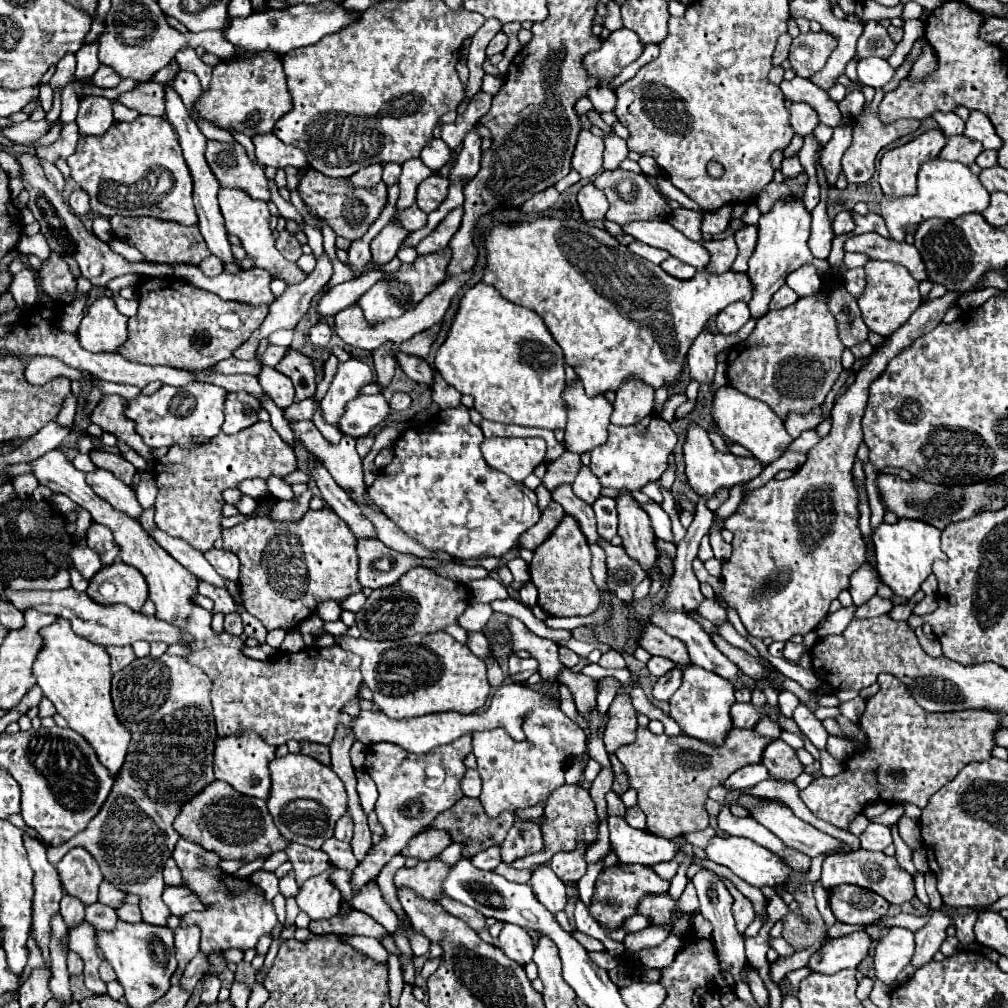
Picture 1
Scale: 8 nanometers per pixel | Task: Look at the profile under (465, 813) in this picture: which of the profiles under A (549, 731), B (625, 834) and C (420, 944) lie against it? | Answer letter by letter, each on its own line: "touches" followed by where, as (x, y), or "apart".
A: touches (487, 815)
B: apart
C: apart

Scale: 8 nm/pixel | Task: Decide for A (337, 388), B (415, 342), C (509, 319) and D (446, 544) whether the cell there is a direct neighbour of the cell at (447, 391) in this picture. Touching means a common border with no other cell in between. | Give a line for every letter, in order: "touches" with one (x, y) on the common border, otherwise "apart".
A: apart
B: apart
C: touches (447, 382)
D: touches (451, 407)

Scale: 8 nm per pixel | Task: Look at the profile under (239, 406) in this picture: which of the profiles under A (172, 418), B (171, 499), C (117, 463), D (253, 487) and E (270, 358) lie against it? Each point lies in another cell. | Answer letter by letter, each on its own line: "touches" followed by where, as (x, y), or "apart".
A: touches (224, 412)
B: touches (238, 431)
C: apart
D: apart
E: apart

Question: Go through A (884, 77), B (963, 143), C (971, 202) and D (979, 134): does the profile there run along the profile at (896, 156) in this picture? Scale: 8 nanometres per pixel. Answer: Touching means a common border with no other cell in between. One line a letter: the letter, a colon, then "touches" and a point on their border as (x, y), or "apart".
A: apart
B: touches (943, 147)
C: touches (916, 181)
D: apart

